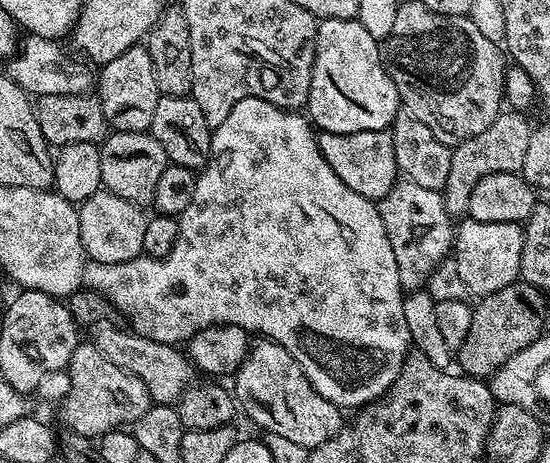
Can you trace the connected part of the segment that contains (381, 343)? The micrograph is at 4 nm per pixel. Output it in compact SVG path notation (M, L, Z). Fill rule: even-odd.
M244 98L239 100L239 104L235 104L235 108L231 108L231 112L227 112L227 120L215 127L212 135L209 161L197 174L195 196L177 218L179 236L175 240L175 248L171 248L171 252L167 252L167 256L162 258L142 256L123 264L90 261L85 268L84 285L111 300L111 304L121 313L122 319L128 323L133 333L147 336L147 340L181 344L203 328L238 326L287 348L287 352L291 352L291 356L307 376L311 388L315 388L315 392L319 392L323 400L331 400L331 404L342 408L364 408L369 403L376 402L391 388L405 359L409 357L411 332L407 332L407 320L403 316L405 294L399 280L399 264L395 264L395 248L391 248L391 240L387 240L387 228L383 228L383 216L377 211L374 199L359 196L359 192L351 192L351 188L347 188L347 184L343 184L343 180L335 176L335 168L331 168L331 164L327 164L327 160L323 160L319 152L314 127L304 113L285 110L267 100Z

